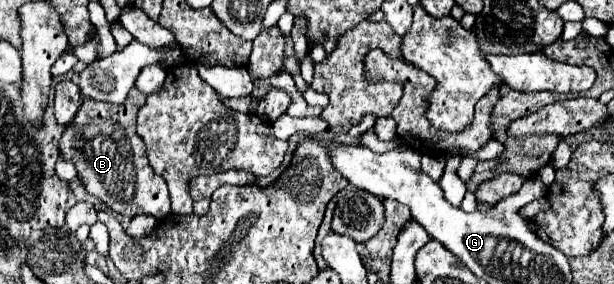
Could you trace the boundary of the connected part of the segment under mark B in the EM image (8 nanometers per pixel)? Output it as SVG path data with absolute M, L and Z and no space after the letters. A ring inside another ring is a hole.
M132 88L128 100L134 102L114 106L84 98L72 124L68 124L60 138L60 156L76 166L78 178L82 180L86 192L102 200L114 212L128 218L152 214L162 220L162 216L170 214L166 180L152 170L146 158L146 146L142 138L136 136L136 114L140 106L144 106L146 96Z

